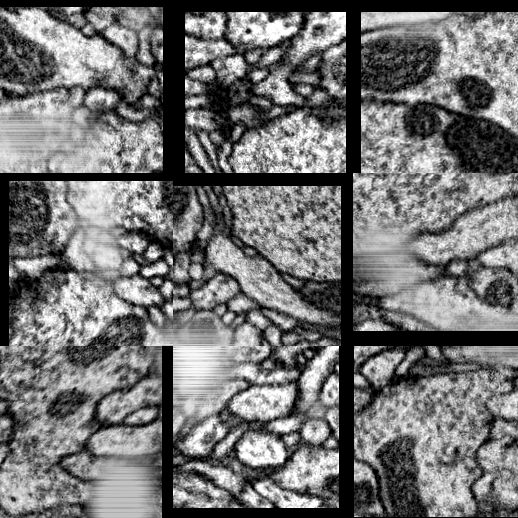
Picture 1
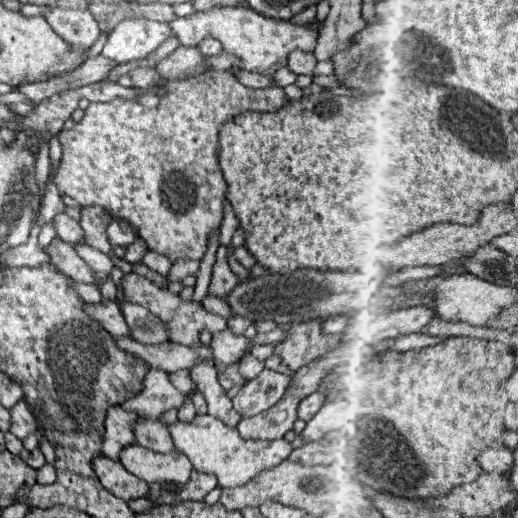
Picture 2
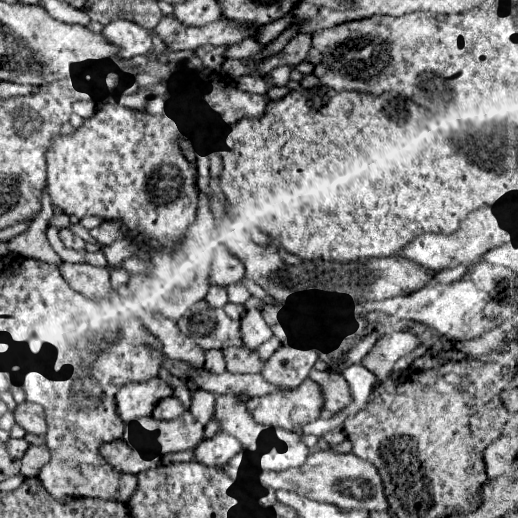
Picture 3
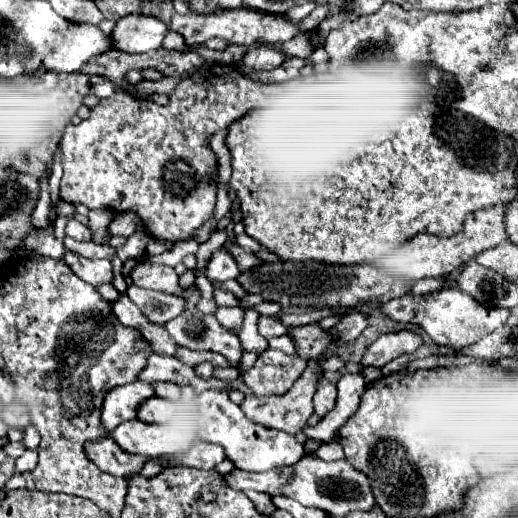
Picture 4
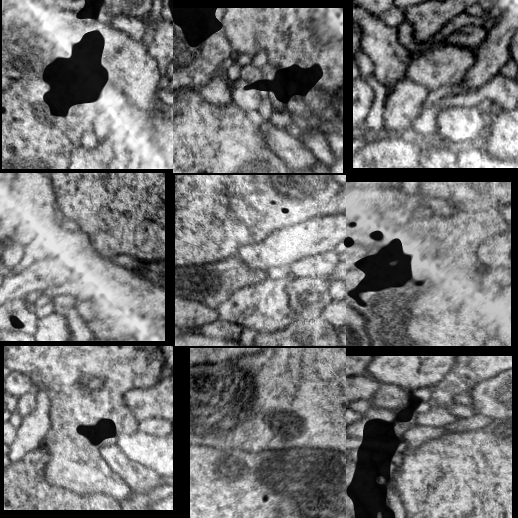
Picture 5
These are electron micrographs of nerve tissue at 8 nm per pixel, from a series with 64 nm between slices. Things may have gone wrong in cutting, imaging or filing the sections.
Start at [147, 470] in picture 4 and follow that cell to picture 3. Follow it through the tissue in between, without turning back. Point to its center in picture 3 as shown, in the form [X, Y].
[183, 457]

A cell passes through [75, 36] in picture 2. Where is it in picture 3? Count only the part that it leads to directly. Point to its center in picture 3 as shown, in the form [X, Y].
[60, 11]

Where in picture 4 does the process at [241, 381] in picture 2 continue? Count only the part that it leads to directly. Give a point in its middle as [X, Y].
[198, 332]

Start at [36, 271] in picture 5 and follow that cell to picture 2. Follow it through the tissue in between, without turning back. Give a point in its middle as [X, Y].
[223, 281]

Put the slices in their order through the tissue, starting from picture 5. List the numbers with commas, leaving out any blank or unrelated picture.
5, 1, 3, 4, 2

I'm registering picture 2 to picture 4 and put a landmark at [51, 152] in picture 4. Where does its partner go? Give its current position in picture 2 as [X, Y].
[46, 155]

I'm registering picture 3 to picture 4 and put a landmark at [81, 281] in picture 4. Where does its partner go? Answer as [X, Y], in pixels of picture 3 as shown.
[71, 286]

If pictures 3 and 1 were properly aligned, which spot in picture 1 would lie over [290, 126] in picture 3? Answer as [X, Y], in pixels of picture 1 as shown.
[299, 143]

